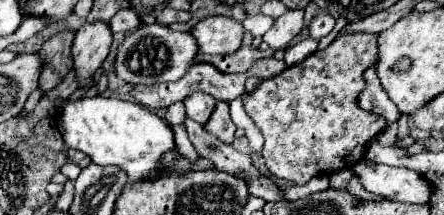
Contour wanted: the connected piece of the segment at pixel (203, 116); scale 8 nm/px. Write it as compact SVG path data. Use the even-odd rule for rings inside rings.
M195 92L195 94L189 94L183 104L185 104L185 110L187 110L187 116L193 118L195 122L203 124L207 122L207 118L211 116L211 110L215 108L215 98L211 98L211 94L205 94L205 92Z

